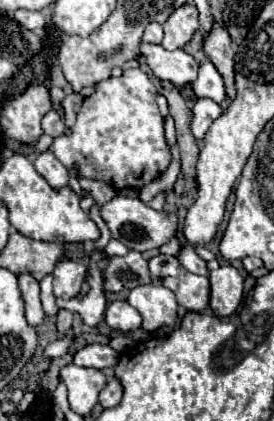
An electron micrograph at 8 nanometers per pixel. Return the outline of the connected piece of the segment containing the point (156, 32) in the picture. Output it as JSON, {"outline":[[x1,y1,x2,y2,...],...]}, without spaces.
{"outline":[[157,22,147,24,145,34,143,34,143,42,149,42,149,44,159,44,161,40,163,40,163,26,161,26,161,24,157,24]]}

